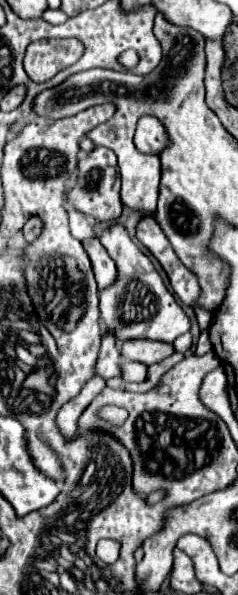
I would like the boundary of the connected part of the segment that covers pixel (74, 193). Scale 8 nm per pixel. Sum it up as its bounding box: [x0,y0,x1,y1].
[68,147,122,221]

